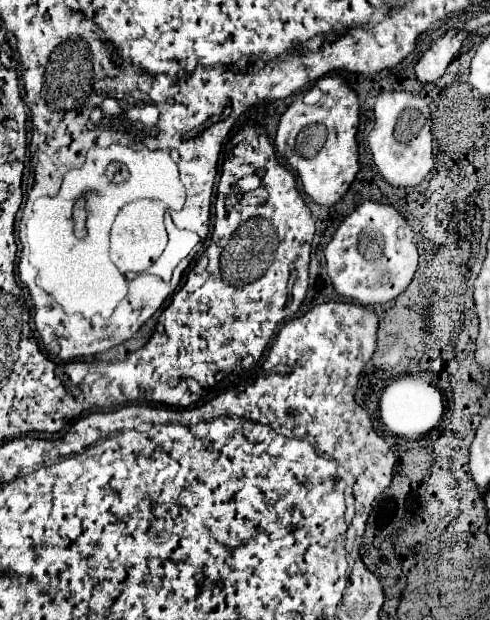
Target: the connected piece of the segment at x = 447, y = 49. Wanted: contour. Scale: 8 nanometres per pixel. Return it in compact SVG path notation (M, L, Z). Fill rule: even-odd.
M450 29L444 34L444 38L438 38L432 48L420 58L416 64L416 76L422 84L436 82L448 68L448 64L454 60L454 56L459 53L463 41L469 36L464 29ZM454 30L460 30L454 35Z

